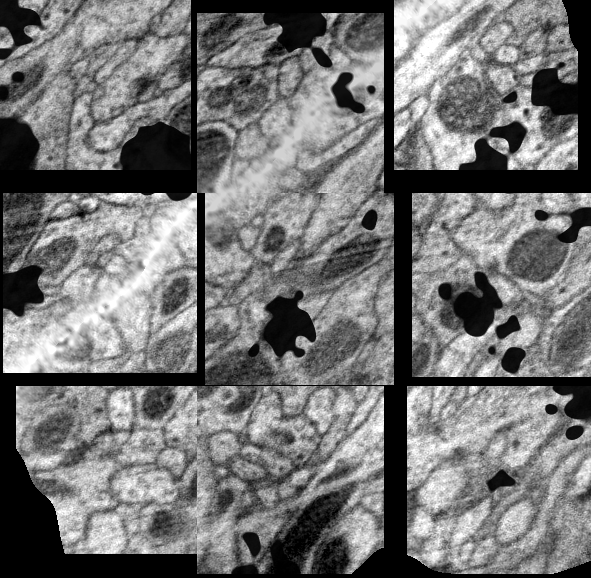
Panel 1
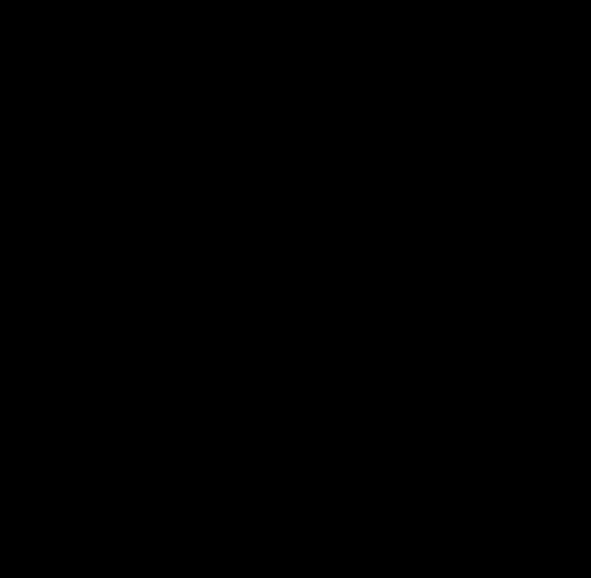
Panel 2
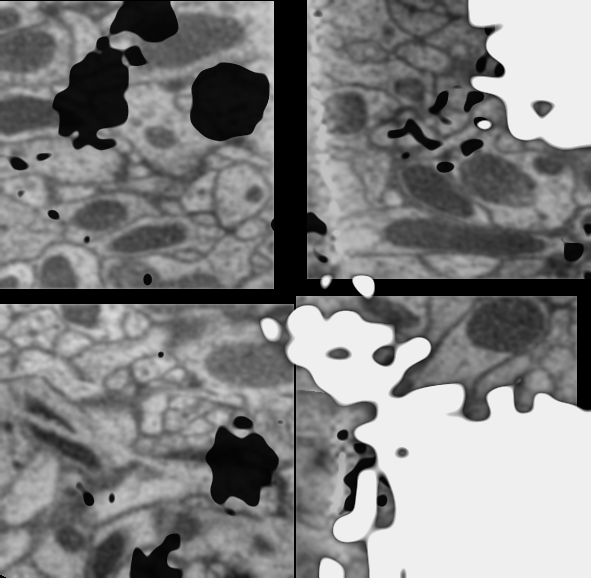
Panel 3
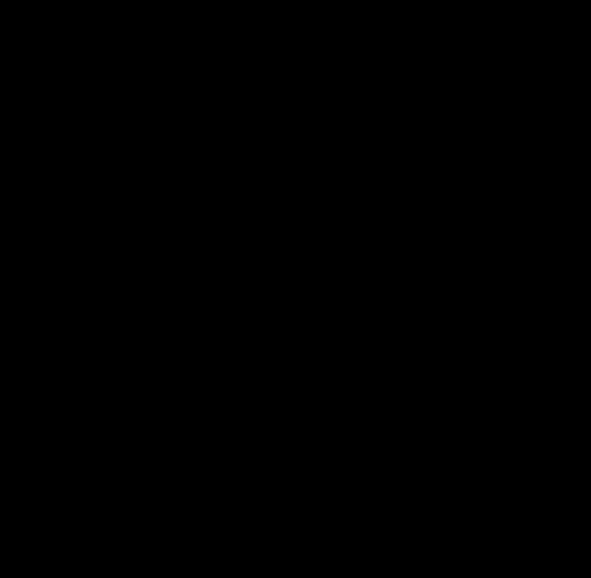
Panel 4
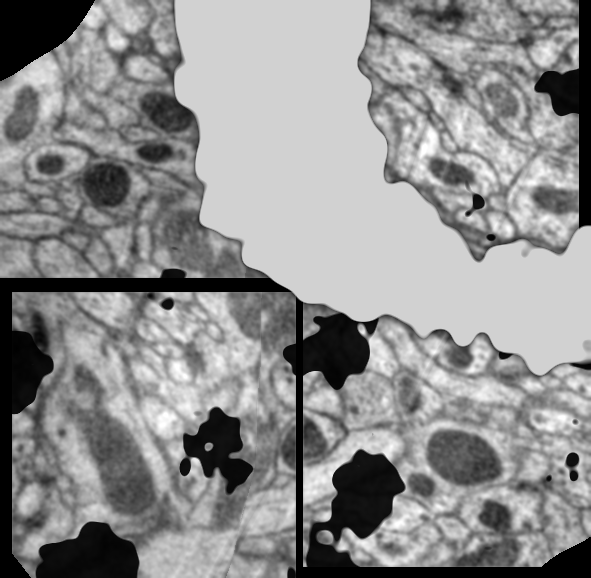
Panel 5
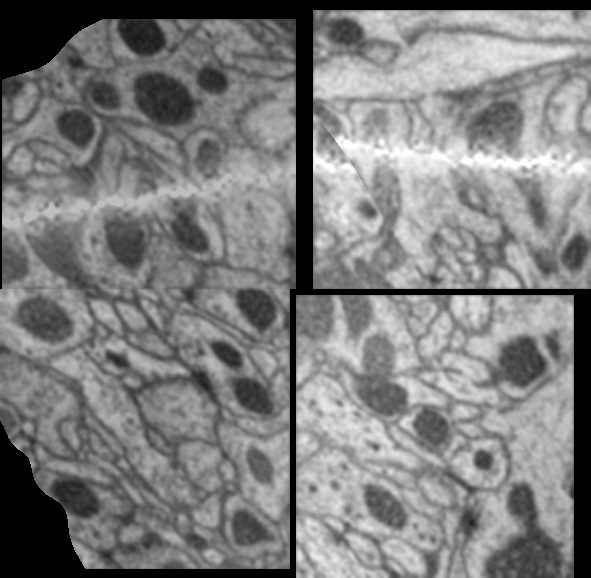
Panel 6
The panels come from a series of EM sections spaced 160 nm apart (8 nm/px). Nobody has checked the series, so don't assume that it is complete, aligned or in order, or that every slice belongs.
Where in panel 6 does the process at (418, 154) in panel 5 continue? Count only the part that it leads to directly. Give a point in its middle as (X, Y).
(115, 356)

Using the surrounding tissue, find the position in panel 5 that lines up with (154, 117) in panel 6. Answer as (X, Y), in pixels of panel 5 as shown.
(475, 438)

